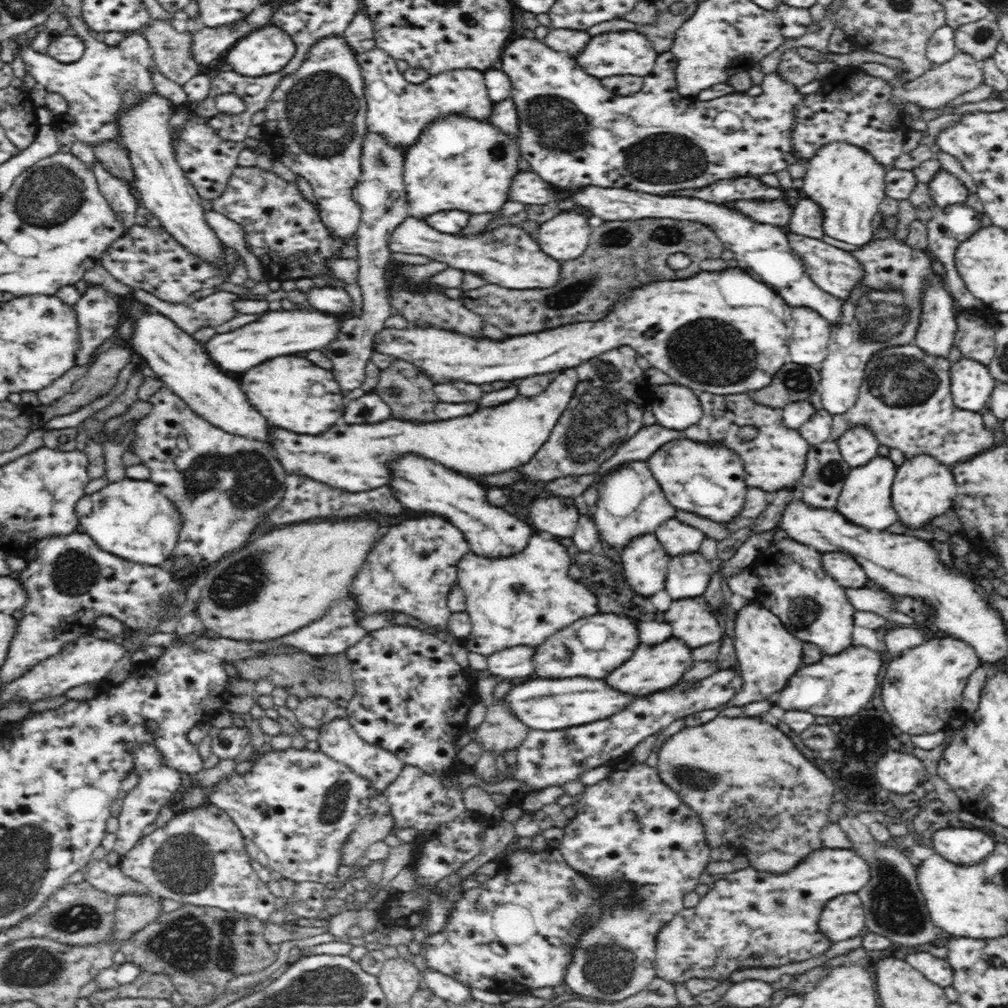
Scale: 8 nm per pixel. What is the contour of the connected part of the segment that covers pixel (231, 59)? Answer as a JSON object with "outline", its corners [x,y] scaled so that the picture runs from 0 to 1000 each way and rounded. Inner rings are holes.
{"outline":[[[270,24],[246,34],[228,49],[224,62],[241,76],[264,76],[280,69],[292,56],[291,38]]]}

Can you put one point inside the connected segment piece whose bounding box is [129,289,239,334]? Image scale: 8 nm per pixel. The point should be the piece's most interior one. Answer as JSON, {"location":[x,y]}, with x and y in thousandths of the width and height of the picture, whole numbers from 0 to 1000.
{"location":[215,306]}

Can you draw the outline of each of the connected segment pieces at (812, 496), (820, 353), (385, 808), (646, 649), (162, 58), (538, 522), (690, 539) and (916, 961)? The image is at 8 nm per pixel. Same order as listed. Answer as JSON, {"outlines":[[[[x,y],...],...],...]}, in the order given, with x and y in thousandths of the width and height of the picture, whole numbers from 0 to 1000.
{"outlines":[[[[830,438],[805,441],[797,471],[790,482],[795,497],[808,504],[828,504],[843,466]]],[[[786,306],[788,335],[784,337],[786,359],[813,364],[821,353],[826,321],[805,306]]],[[[333,712],[321,720],[315,722],[317,730],[315,730],[316,744],[330,752],[333,756],[343,759],[347,764],[350,764],[355,770],[364,772],[368,776],[370,782],[370,789],[363,796],[368,803],[368,806],[373,808],[387,807],[387,797],[380,786],[387,776],[391,776],[392,772],[398,767],[402,759],[397,752],[390,746],[382,742],[370,739],[355,730],[354,726],[347,719],[345,713]]],[[[665,633],[653,641],[641,641],[641,639],[635,639],[635,643],[629,647],[629,651],[619,657],[613,665],[605,667],[599,677],[617,687],[617,688],[629,688],[629,690],[642,690],[651,687],[651,685],[659,685],[659,683],[665,683],[669,681],[671,677],[675,677],[679,669],[679,665],[686,658],[689,659],[687,654],[687,645],[681,641],[679,637],[671,635],[671,633]]],[[[167,19],[151,20],[139,32],[149,45],[156,69],[180,85],[198,73],[200,63],[190,57],[192,31],[177,32]]],[[[544,492],[542,496],[532,496],[526,504],[528,520],[534,526],[546,528],[548,532],[566,534],[573,522],[574,508],[571,495],[560,492]]],[[[669,514],[659,518],[651,526],[651,532],[666,553],[692,547],[696,536],[701,534],[692,524],[677,520]]],[[[915,943],[903,945],[898,953],[931,978],[944,978],[946,963],[938,951],[930,950],[921,943]]]]}

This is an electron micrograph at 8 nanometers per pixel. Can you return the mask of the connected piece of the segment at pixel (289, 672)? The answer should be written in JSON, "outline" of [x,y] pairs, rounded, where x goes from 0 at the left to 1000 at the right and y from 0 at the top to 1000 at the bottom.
{"outline":[[[294,647],[292,649],[279,649],[279,650],[262,650],[257,653],[245,654],[242,656],[237,656],[233,658],[232,661],[237,667],[237,671],[242,674],[249,675],[250,677],[255,677],[258,673],[263,673],[267,675],[273,682],[279,681],[287,686],[288,689],[296,690],[298,694],[302,692],[308,692],[308,690],[320,690],[329,696],[333,696],[335,700],[339,702],[344,702],[346,696],[351,690],[352,683],[349,673],[349,662],[347,654],[342,647],[333,650],[322,650],[315,651]]]}

